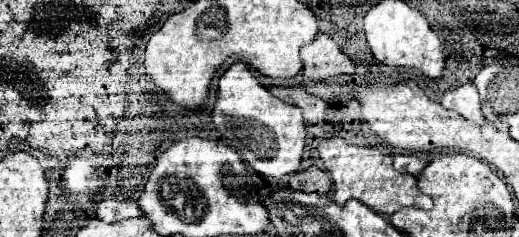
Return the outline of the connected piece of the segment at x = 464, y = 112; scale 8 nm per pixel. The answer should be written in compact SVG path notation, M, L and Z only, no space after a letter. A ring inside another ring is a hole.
M464 84L464 86L458 86L458 88L444 92L444 96L440 98L440 104L448 110L458 112L460 116L464 116L470 122L482 122L484 120L484 116L480 112L478 90L474 84Z

